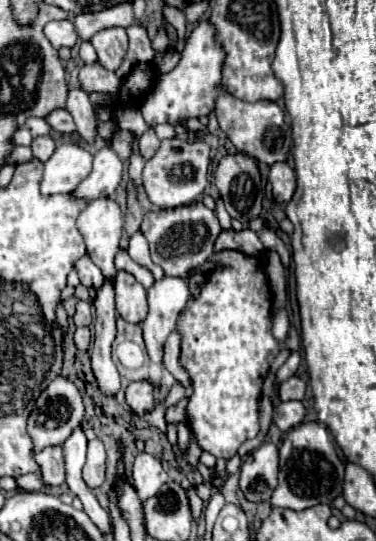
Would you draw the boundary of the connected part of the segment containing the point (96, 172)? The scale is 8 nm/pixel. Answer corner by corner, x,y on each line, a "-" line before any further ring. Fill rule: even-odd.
111,145
99,149
95,153
93,161
93,173
81,185
73,191
75,197
85,197
87,201
93,201
97,197
109,197
115,193
123,179
125,163
119,159
115,149

